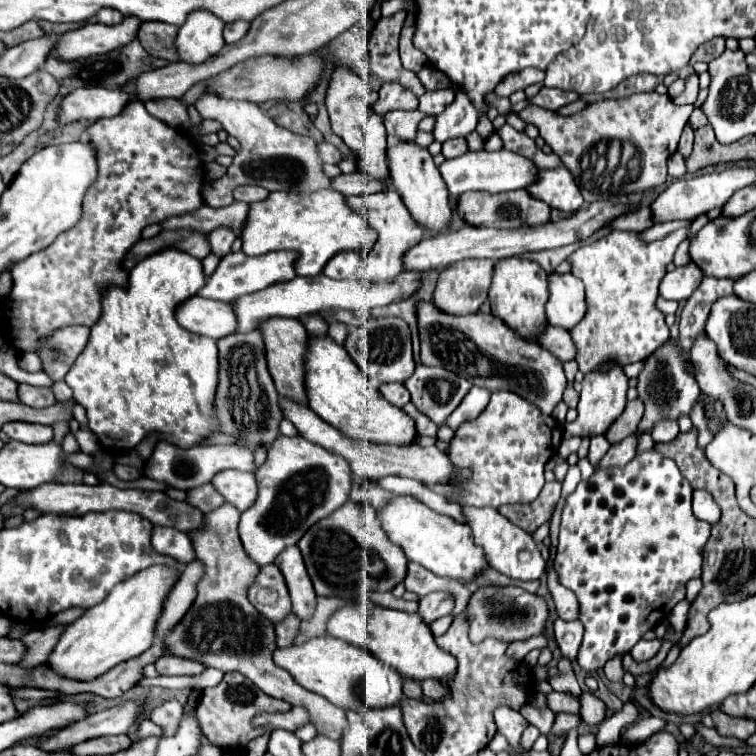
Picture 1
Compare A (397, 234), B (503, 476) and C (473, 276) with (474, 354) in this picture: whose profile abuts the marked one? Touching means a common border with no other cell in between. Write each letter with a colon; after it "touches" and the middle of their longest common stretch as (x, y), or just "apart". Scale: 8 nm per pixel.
A: apart
B: touches (524, 398)
C: touches (450, 313)

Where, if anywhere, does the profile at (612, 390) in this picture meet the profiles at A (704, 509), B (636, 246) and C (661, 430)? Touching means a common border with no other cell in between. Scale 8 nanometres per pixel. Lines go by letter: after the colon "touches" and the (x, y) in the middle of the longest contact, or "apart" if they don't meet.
A: apart
B: touches (604, 369)
C: apart

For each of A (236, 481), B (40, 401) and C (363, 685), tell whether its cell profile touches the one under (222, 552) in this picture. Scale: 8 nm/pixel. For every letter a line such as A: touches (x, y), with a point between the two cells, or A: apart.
A: touches (234, 506)
B: apart
C: touches (301, 685)

